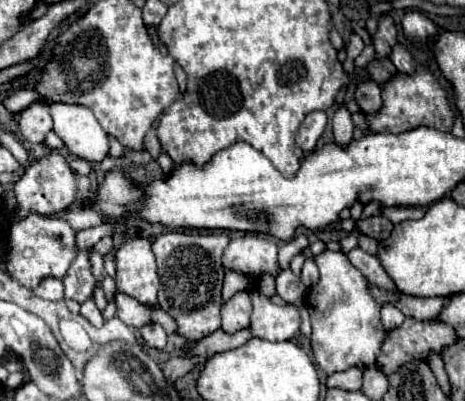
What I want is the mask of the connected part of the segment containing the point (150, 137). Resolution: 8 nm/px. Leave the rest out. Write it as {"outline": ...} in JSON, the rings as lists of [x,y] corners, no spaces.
{"outline":[[[152,127],[146,133],[144,143],[146,150],[149,152],[152,158],[156,160],[161,152],[161,145],[156,135],[156,129],[154,127]]]}

